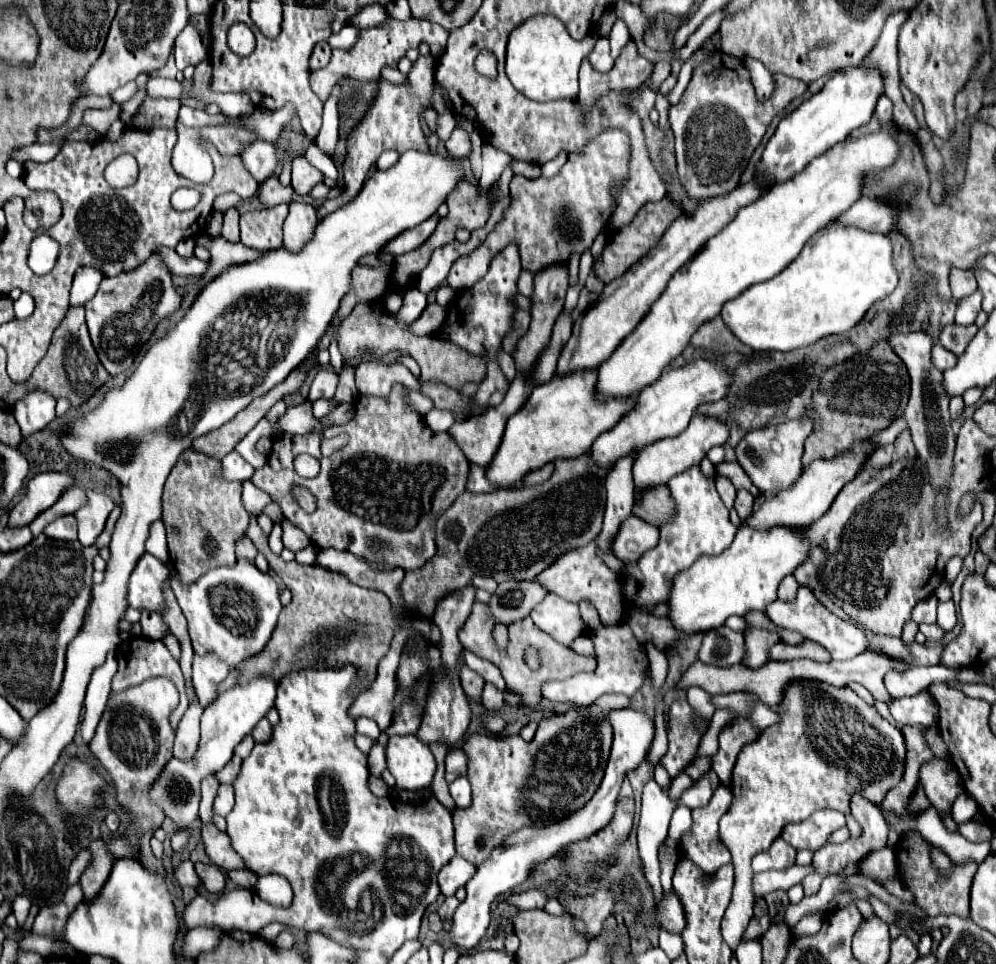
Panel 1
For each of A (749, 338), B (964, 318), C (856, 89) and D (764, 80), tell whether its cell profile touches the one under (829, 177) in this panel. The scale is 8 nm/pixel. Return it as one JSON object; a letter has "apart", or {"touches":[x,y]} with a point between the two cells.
{"A":{"touches":[780,271]},"B":"apart","C":{"touches":[809,162]},"D":"apart"}

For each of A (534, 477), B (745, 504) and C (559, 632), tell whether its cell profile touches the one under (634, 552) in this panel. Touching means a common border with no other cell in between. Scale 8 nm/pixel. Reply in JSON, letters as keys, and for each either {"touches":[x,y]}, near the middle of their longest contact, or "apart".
{"A":"apart","B":"apart","C":"apart"}

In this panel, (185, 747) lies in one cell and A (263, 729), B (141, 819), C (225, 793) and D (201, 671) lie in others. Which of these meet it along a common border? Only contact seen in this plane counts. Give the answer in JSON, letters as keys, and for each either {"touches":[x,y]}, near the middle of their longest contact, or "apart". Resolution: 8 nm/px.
{"A":"apart","B":{"touches":[173,742]},"C":"apart","D":{"touches":[198,699]}}

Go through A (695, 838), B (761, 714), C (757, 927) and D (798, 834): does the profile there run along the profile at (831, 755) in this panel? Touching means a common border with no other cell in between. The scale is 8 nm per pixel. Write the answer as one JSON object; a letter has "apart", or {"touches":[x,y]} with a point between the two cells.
{"A":{"touches":[718,825]},"B":{"touches":[773,724]},"C":{"touches":[747,927]},"D":{"touches":[810,815]}}

